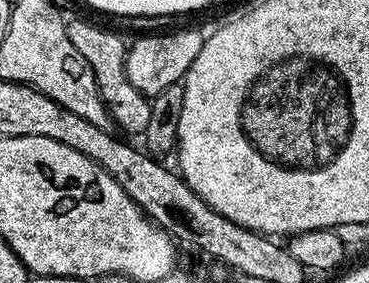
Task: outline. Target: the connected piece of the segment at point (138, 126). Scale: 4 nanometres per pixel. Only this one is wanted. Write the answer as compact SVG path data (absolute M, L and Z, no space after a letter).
M68 19L67 29L69 42L73 42L73 46L77 46L81 54L85 54L85 62L89 62L93 70L95 85L98 86L101 98L109 110L112 125L116 129L119 127L120 133L128 132L128 134L123 133L128 137L135 135L138 137L143 134L149 123L151 100L145 94L141 94L141 90L137 90L133 82L129 82L127 77L128 45L123 44L122 38L117 33L110 32L107 28L98 28L97 25L90 24L87 20Z

